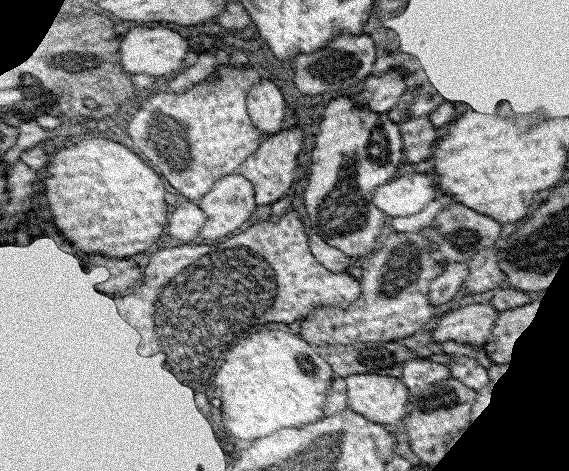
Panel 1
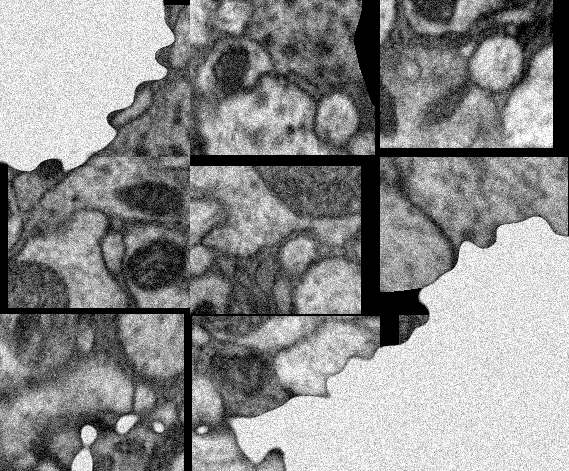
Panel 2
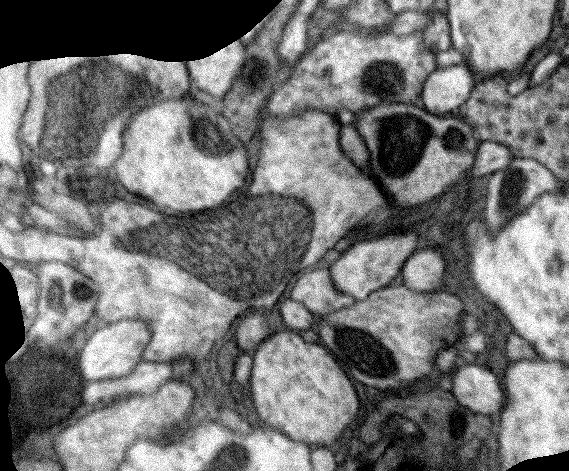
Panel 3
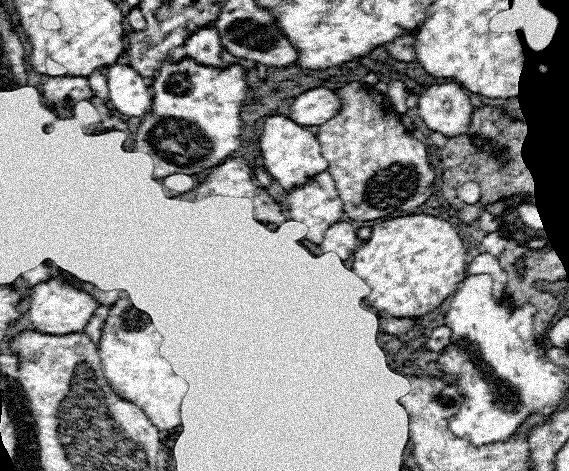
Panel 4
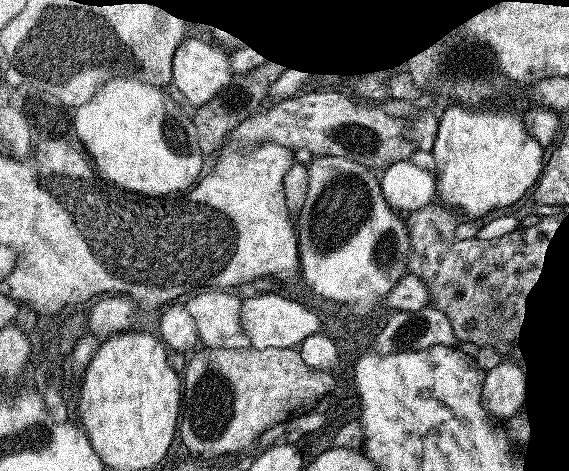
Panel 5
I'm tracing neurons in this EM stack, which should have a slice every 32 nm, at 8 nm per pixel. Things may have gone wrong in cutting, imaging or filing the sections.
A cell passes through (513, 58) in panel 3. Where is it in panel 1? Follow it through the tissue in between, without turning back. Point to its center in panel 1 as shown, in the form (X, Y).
(496, 164)

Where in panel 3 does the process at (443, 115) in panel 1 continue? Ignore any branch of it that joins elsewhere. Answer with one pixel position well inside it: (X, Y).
(519, 83)

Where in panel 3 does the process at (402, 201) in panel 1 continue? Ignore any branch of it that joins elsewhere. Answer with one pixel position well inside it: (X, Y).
(447, 90)

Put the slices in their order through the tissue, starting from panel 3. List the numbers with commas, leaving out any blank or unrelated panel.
3, 5, 4, 2, 1

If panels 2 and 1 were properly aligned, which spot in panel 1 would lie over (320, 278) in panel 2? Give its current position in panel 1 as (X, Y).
(117, 244)

